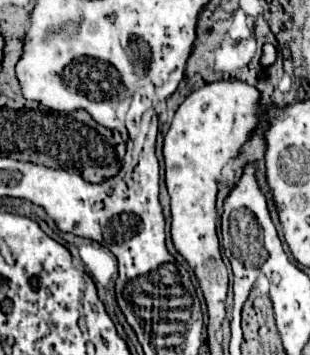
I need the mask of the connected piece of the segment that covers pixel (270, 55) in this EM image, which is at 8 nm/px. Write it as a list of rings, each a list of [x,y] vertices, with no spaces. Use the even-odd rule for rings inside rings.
[[[263,45],[263,73],[259,73],[257,79],[261,79],[263,75],[267,75],[267,67],[273,65],[273,61],[277,59],[278,52],[275,45]]]

